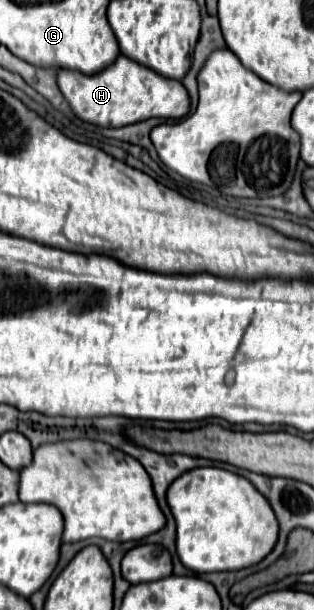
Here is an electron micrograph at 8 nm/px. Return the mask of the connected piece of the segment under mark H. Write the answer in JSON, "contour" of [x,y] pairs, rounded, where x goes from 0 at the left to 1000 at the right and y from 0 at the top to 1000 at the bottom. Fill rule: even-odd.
{"contour":[[[379,90],[373,100],[309,123],[264,123],[220,113],[188,113],[182,139],[207,162],[220,166],[232,185],[315,208],[398,208],[481,192],[513,195],[576,195],[602,185],[608,166],[602,152],[576,133],[532,130],[398,90]]]}

